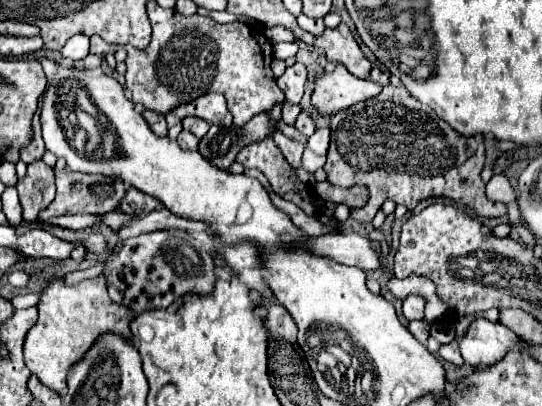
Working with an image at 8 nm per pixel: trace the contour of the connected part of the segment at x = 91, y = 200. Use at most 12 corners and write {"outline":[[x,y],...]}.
{"outline":[[56,173],[56,199],[40,211],[58,215],[114,211],[126,195],[120,179]]}

